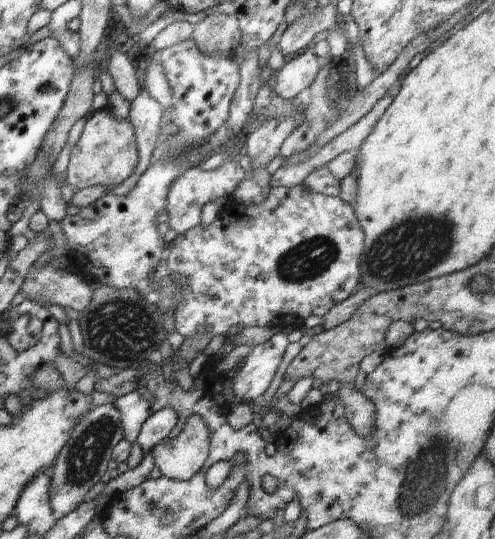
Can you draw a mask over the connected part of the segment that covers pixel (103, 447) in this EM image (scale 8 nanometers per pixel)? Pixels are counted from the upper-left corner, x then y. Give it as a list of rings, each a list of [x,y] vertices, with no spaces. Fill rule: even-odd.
[[[113,404],[93,406],[79,421],[75,424],[72,434],[66,442],[66,446],[62,448],[54,463],[54,470],[49,484],[50,506],[54,512],[62,514],[62,517],[72,512],[86,496],[86,492],[95,484],[102,480],[101,476],[108,470],[108,462],[112,460],[112,451],[116,448],[116,444],[124,439],[122,424],[120,424],[120,412]]]

